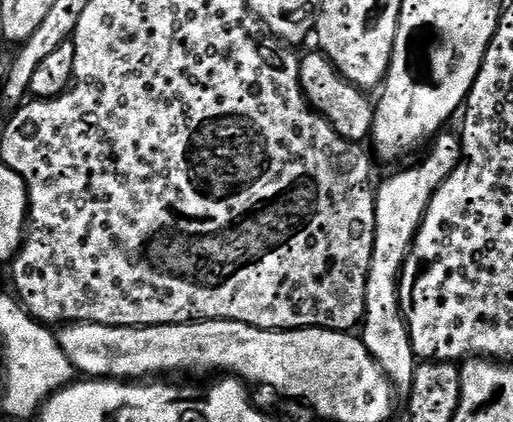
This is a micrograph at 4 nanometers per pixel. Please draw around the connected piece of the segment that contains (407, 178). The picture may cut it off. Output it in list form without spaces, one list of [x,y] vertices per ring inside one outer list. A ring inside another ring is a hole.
[[[441,131],[431,141],[425,160],[418,161],[413,168],[404,168],[401,172],[386,177],[381,184],[379,181],[376,188],[376,229],[370,270],[366,278],[362,339],[374,362],[378,362],[380,369],[388,376],[393,393],[400,398],[406,398],[410,394],[418,363],[416,351],[412,349],[408,324],[400,310],[400,271],[418,234],[426,206],[430,206],[430,198],[434,198],[438,186],[442,186],[442,182],[450,178],[460,161],[459,135],[455,131],[448,131]]]

